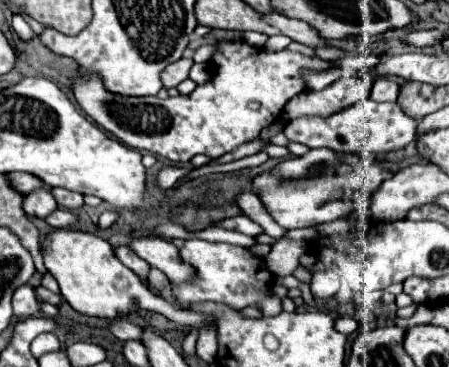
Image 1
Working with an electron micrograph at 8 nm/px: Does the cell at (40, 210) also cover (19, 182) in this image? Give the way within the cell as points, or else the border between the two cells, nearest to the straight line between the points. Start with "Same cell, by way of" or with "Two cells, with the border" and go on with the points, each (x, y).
Two cells, with the border (25, 195), (28, 195), (30, 192), (35, 192), (36, 190), (41, 190), (47, 187)

